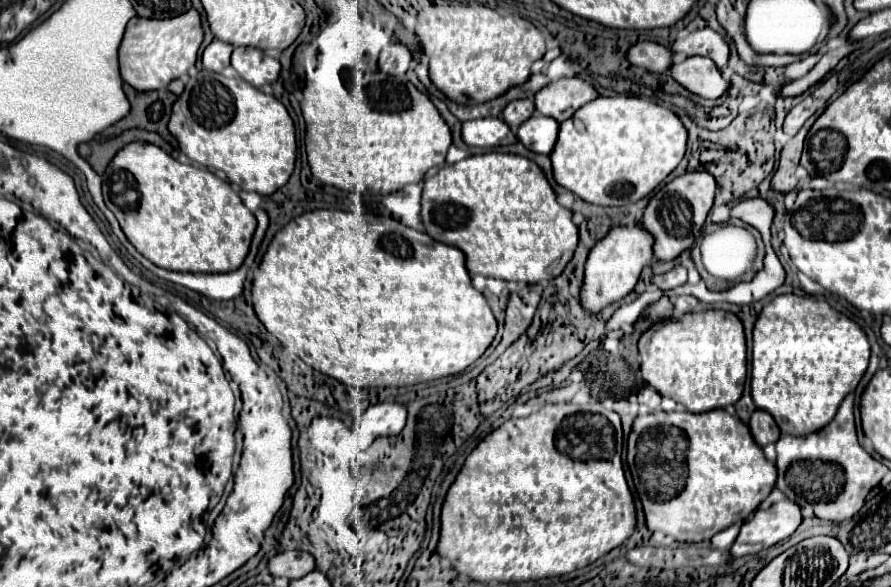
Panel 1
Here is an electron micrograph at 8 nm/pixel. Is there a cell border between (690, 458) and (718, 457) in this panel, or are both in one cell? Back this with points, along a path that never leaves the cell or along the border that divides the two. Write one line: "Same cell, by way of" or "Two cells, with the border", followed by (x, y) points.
Same cell, by way of (707, 448)

